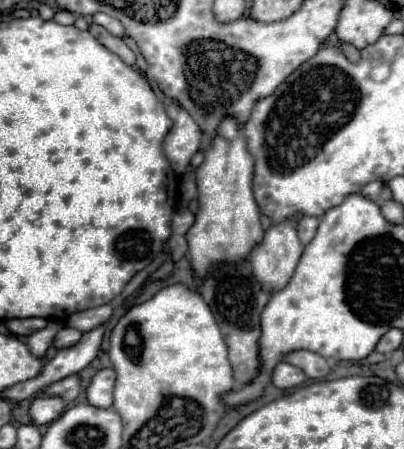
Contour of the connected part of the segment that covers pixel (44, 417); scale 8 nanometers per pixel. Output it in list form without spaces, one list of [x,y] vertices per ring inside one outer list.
[[[39,395],[33,399],[29,407],[29,415],[37,425],[47,425],[55,421],[63,411],[65,411],[65,401],[61,397],[49,397],[49,395]]]

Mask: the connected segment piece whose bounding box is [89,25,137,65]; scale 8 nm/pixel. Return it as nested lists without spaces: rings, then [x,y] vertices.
[[[91,25],[89,27],[89,31],[109,49],[109,51],[113,51],[113,53],[117,53],[127,65],[135,65],[135,59],[137,59],[137,55],[135,55],[135,51],[123,41],[123,39],[119,39],[119,37],[113,37],[107,29],[103,29],[103,27],[99,27],[99,25]]]

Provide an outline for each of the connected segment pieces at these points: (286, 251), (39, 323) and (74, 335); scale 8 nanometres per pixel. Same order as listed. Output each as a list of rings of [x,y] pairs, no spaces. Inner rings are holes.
[[[289,219],[273,223],[251,249],[251,267],[257,281],[263,283],[267,291],[283,289],[293,277],[301,253],[303,245],[293,223]]]
[[[29,317],[29,319],[9,319],[9,321],[5,321],[5,325],[7,325],[7,329],[11,331],[11,333],[17,333],[17,335],[21,335],[21,337],[27,337],[27,335],[31,335],[31,333],[35,333],[35,331],[39,331],[39,329],[43,329],[43,327],[47,327],[47,319],[43,319],[43,317]]]
[[[63,327],[57,335],[55,335],[55,341],[53,341],[53,345],[57,347],[57,349],[63,349],[63,347],[71,347],[71,345],[75,345],[79,339],[81,339],[81,331],[79,329],[73,329],[73,327]]]

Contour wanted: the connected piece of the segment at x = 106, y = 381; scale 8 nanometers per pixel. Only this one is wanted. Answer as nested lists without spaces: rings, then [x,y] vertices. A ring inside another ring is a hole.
[[[101,369],[87,387],[87,403],[107,409],[113,405],[113,387],[115,387],[115,371]]]

